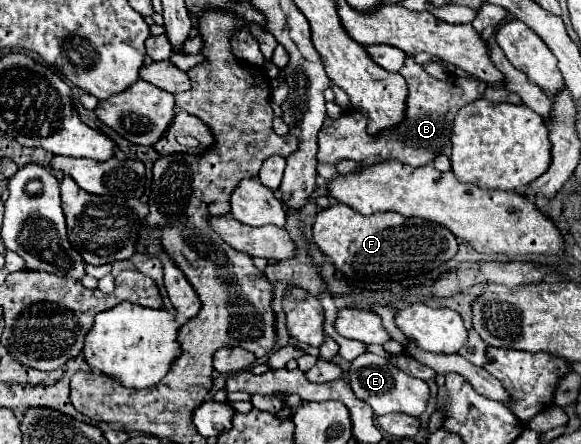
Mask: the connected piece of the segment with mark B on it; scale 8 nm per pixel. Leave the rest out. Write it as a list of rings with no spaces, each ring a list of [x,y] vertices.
[[[408,56],[400,74],[404,76],[408,84],[408,112],[406,120],[398,126],[398,130],[390,130],[382,134],[380,138],[372,138],[366,134],[366,120],[362,114],[344,112],[340,118],[332,120],[326,118],[324,126],[318,134],[318,154],[316,160],[320,164],[336,166],[340,160],[354,160],[360,166],[380,164],[388,160],[400,160],[408,166],[422,166],[434,160],[440,152],[450,148],[450,124],[454,120],[454,114],[468,102],[474,102],[476,98],[484,96],[486,84],[480,80],[466,80],[466,78],[448,78],[448,80],[436,80],[432,78],[422,64],[414,60],[414,56]]]

